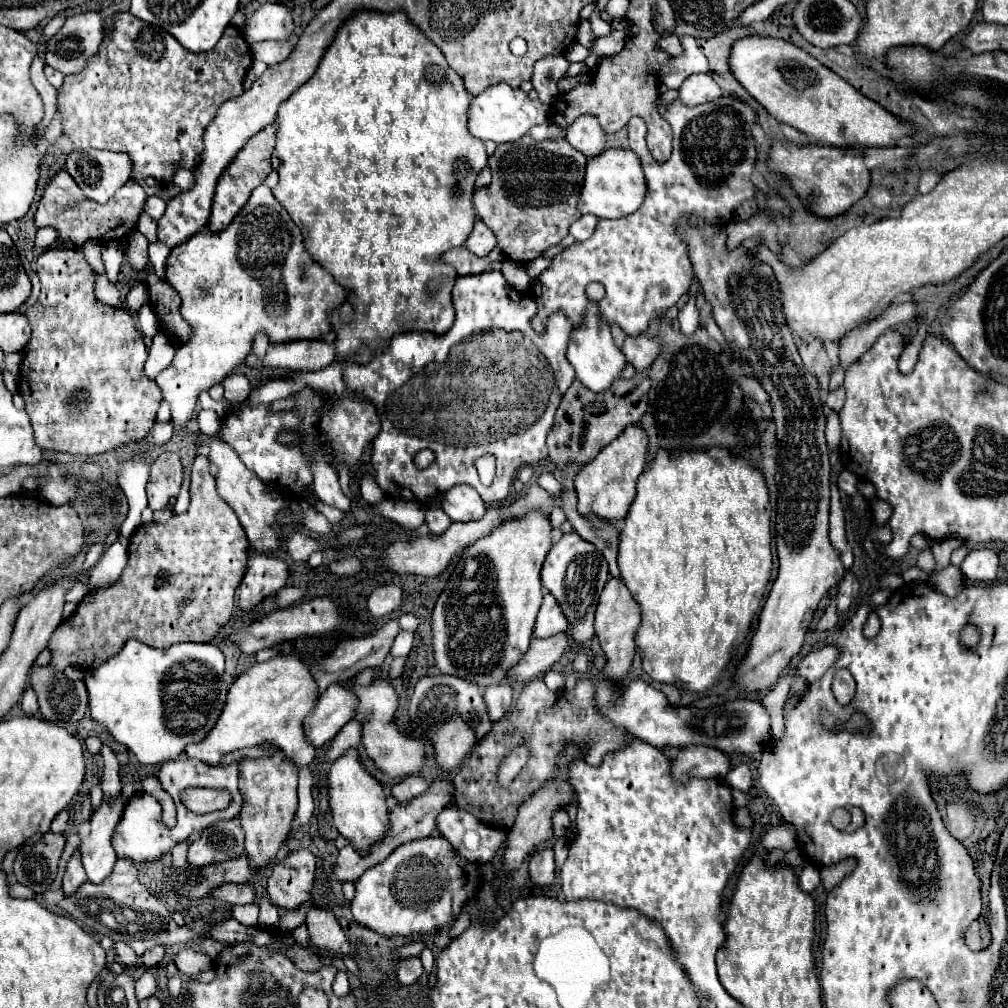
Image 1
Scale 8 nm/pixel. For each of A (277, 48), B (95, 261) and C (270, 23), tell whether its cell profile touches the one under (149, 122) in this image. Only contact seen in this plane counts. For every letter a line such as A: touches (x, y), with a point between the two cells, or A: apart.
A: touches (250, 52)
B: apart
C: touches (244, 36)

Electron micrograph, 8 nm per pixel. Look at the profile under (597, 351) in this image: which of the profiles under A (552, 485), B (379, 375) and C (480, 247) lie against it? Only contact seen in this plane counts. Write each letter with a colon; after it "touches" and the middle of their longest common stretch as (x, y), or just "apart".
A: apart
B: touches (567, 356)
C: apart

